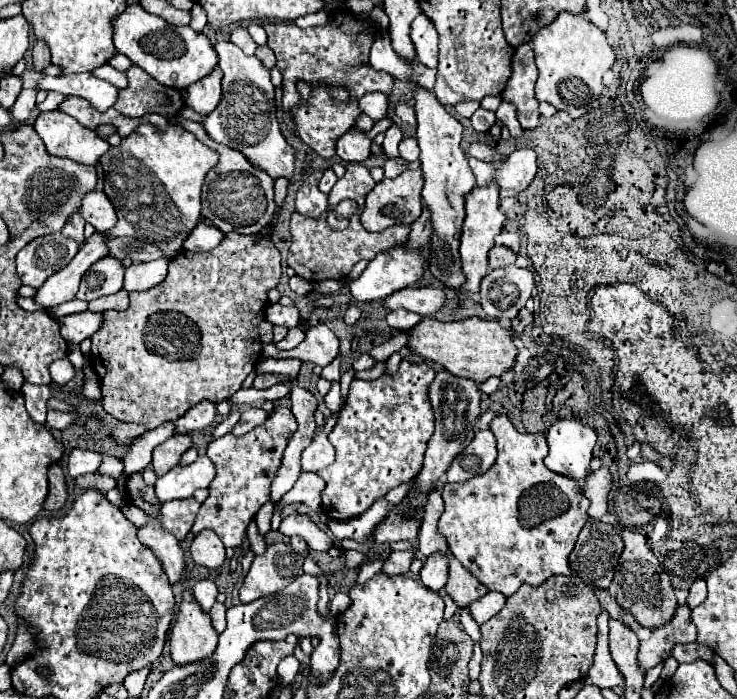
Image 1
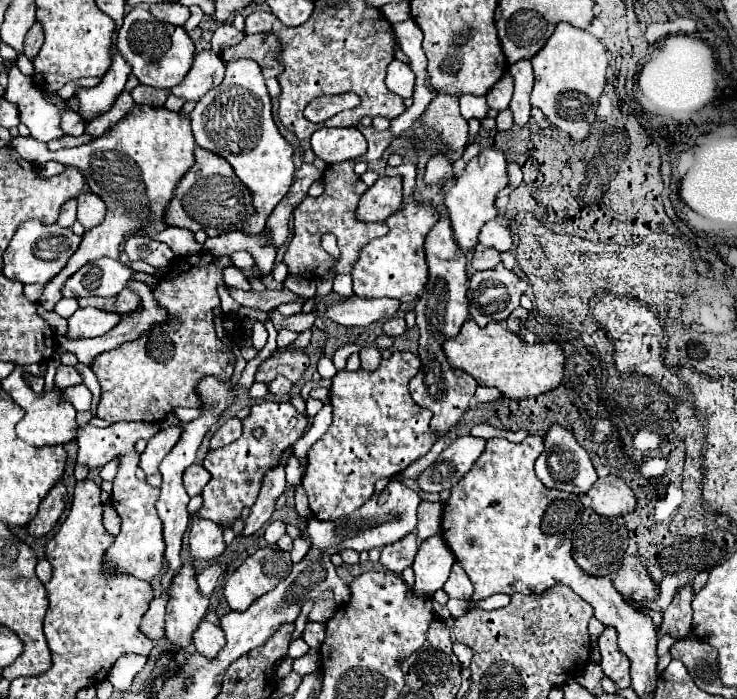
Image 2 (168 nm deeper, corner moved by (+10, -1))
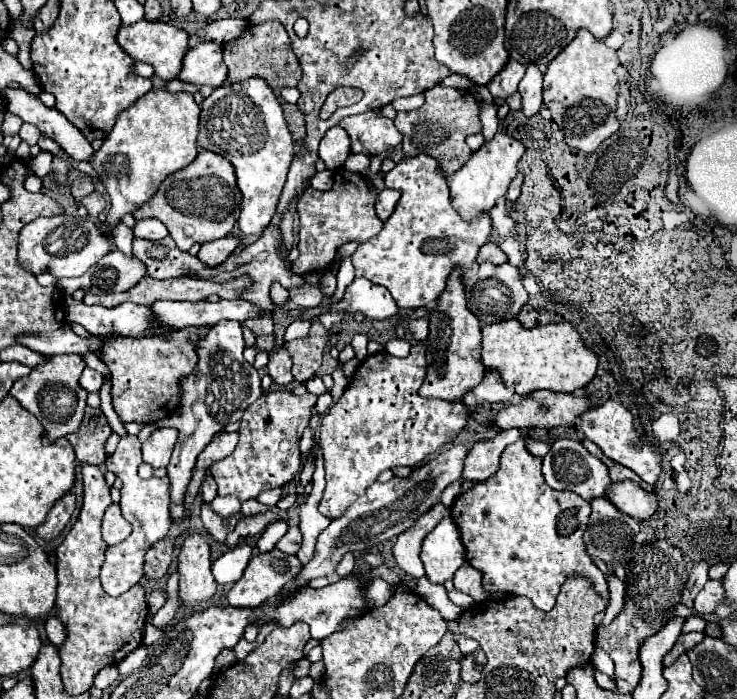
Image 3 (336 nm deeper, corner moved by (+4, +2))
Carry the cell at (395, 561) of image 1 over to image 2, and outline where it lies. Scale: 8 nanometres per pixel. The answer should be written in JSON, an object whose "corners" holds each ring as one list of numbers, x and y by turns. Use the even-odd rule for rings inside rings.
{"corners":[[407,534,399,542,389,544,381,550,381,564,391,572,401,574,405,568,409,568,413,564,417,550,419,550,419,542,417,542,415,534]]}

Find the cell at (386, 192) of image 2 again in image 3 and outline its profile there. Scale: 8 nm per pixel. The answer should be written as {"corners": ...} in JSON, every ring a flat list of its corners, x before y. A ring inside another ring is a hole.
{"corners":[[383,189,383,191,377,195,377,203,375,203,377,217,379,217,381,221,385,221,385,219,393,213,397,201,399,201,399,191,395,191,395,189]]}

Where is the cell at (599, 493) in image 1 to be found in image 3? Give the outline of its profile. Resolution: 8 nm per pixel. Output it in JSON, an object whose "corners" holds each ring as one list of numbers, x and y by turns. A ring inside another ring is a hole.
{"corners":[[619,481,611,483,611,491,605,495,619,507,619,511,635,517,637,521,649,519,657,511,657,497,651,491,645,491,641,485,633,481]]}

